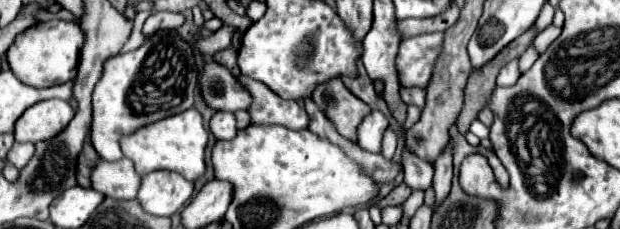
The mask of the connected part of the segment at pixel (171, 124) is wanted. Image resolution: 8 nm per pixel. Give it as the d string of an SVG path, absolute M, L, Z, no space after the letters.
M193 107L179 115L173 115L163 121L137 129L133 135L127 135L125 139L121 139L121 149L123 149L125 157L129 157L135 163L135 171L139 175L167 169L167 171L181 173L189 181L197 181L207 171L207 167L205 167L207 139L209 139L209 135L203 127L201 113Z

